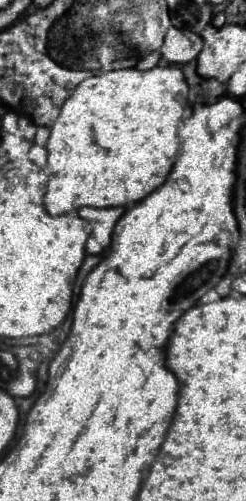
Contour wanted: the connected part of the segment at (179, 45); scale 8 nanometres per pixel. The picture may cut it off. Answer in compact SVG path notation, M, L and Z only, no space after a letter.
M169 28L165 34L165 42L161 46L161 54L167 62L179 64L179 62L191 62L197 58L197 54L203 48L203 38L191 30L179 30Z

